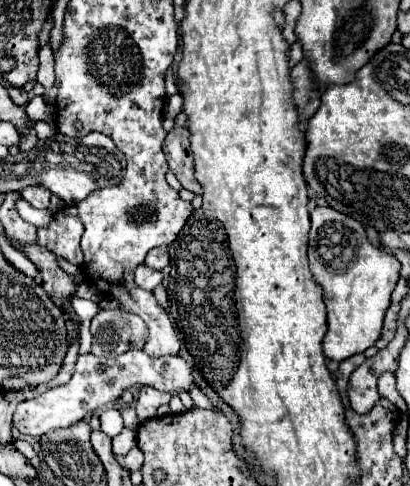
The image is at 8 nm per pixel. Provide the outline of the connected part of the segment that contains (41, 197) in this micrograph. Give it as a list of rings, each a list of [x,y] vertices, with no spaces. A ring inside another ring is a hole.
[[[25,188],[25,192],[21,192],[21,196],[37,210],[43,210],[49,206],[49,198],[51,192],[45,192],[45,188]]]

